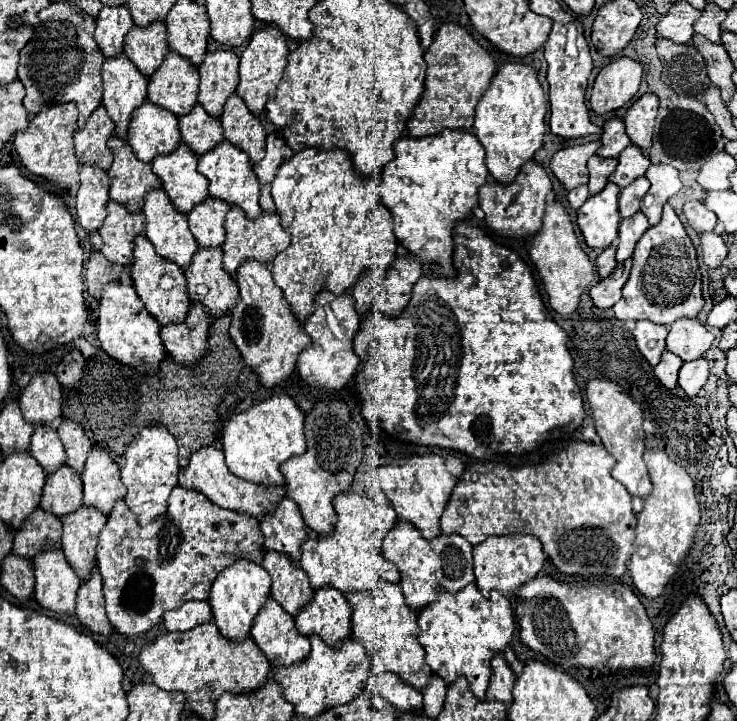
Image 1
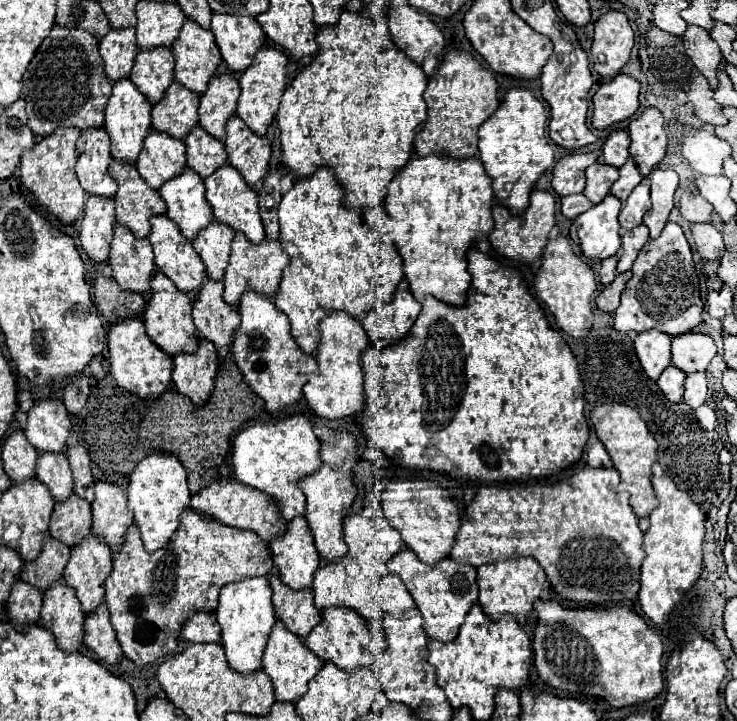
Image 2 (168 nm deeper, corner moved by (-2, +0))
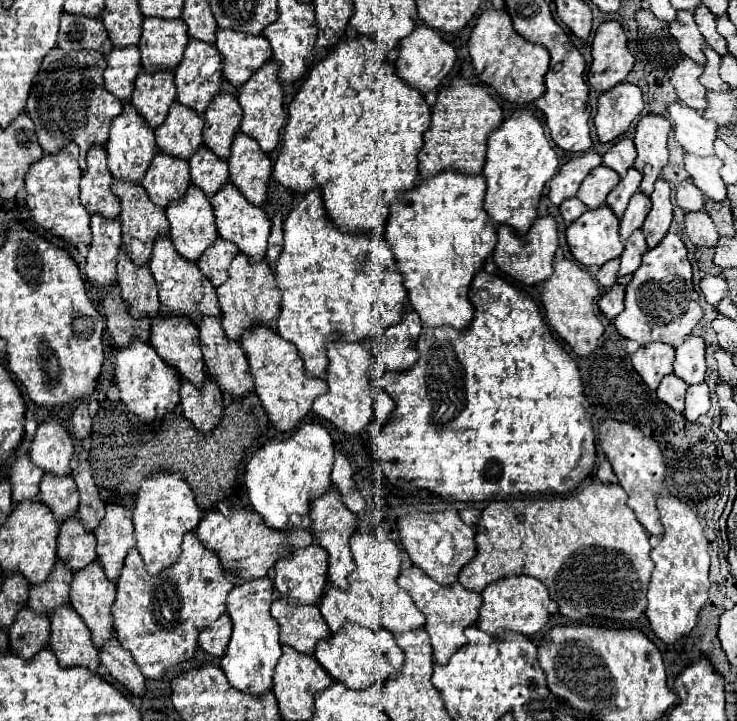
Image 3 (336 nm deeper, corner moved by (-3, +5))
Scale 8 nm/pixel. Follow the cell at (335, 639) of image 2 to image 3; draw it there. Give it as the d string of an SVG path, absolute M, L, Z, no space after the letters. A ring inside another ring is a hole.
M345 625L341 633L319 641L315 649L315 659L335 681L341 681L355 691L367 689L375 683L385 683L387 679L395 677L403 667L403 653L399 651L391 633L387 633L385 629L369 631L355 625Z

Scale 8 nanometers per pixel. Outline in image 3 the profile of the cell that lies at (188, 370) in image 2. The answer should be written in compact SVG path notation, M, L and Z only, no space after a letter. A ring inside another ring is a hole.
M207 377L203 389L195 389L189 381L181 383L181 413L201 433L211 433L223 417L223 393L213 377Z

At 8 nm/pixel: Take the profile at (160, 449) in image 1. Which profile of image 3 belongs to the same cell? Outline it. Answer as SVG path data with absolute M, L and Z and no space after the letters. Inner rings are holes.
M157 473L143 481L133 509L133 525L137 551L143 557L145 571L151 575L161 573L163 569L177 563L181 555L181 543L187 531L195 531L201 521L201 511L195 503L195 495L181 475L173 473Z

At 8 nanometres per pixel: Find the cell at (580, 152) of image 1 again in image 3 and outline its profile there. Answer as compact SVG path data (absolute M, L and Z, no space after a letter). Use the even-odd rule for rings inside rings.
M587 151L565 163L551 181L551 191L549 191L551 203L559 207L565 199L575 197L585 175L589 175L597 165L601 165L601 155L595 151Z

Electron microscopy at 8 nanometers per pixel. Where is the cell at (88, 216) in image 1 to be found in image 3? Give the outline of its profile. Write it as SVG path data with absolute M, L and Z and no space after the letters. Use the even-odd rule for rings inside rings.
M93 215L91 231L93 231L93 243L89 245L89 255L85 265L87 277L105 287L117 285L115 281L117 253L119 253L119 247L123 245L121 223L117 219L107 221L99 215Z

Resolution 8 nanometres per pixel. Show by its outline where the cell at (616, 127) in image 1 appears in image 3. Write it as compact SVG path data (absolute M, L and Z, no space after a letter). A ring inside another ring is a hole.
M621 139L603 155L603 165L607 165L613 171L617 171L619 177L623 179L627 169L633 167L635 157L637 157L635 143L631 139Z

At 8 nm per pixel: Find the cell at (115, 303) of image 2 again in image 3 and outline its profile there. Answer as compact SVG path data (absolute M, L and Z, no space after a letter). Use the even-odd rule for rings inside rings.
M107 297L103 301L105 309L105 319L107 319L107 329L115 341L117 347L127 347L133 339L141 339L143 343L149 343L149 317L133 319L127 313L127 305L121 297Z

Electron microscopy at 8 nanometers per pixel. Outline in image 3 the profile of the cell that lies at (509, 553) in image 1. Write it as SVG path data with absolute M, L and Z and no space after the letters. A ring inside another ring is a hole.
M527 575L519 577L505 577L497 581L495 585L489 585L483 591L483 607L479 615L479 629L493 635L493 637L505 637L507 633L519 633L525 637L533 637L539 633L545 623L549 621L549 591L547 587Z

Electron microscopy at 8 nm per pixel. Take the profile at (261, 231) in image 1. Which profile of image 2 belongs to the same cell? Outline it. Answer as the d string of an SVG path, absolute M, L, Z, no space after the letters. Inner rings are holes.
M236 232L234 242L232 242L232 252L230 252L230 262L224 274L224 300L228 300L228 304L238 306L240 294L244 290L256 290L268 296L274 296L274 292L278 290L278 282L282 276L282 270L288 266L288 256L286 250L282 248L280 240L268 240L264 238L260 244L250 244L250 240L246 240L246 236L242 236L242 232Z

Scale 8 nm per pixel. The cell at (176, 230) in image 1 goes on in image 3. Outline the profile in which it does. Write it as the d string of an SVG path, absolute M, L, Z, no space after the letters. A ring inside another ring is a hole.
M159 237L159 241L155 241L149 269L159 287L159 301L163 305L163 315L199 319L195 315L201 315L201 317L215 315L217 317L221 313L217 293L215 293L215 287L211 285L211 281L205 279L205 275L199 271L199 267L195 263L179 257L173 243L169 243L167 237Z

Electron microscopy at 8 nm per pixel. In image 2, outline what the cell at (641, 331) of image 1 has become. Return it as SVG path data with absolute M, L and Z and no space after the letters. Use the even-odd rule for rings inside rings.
M658 330L640 332L634 338L634 350L644 372L652 380L658 380L662 370L670 366L670 336L666 336L664 332Z

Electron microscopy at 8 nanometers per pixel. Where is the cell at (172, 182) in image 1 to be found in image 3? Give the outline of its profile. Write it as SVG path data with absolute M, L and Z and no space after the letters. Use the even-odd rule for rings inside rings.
M193 185L189 187L187 195L181 201L173 201L167 207L165 215L171 225L171 243L175 245L177 253L187 261L199 261L203 251L207 251L207 247L211 247L211 243L215 243L215 239L219 237L217 227L215 227L213 207L211 207L209 199L203 195L203 191Z

